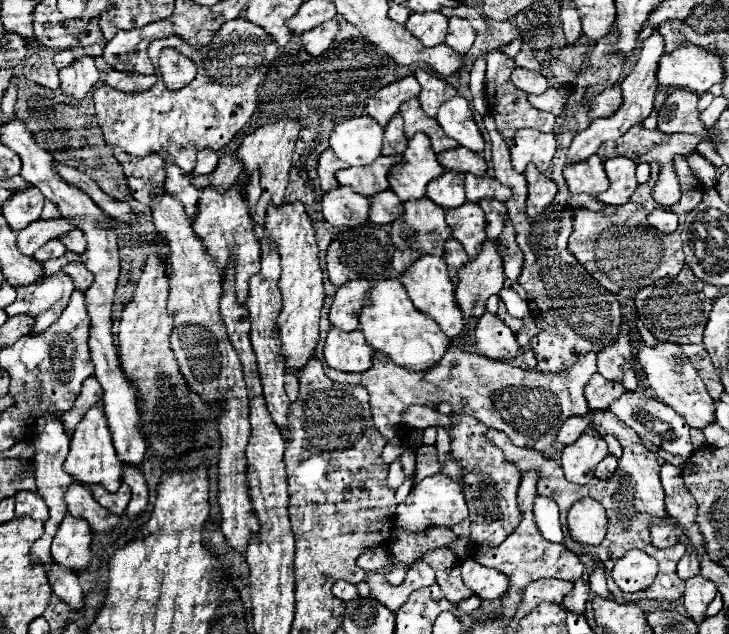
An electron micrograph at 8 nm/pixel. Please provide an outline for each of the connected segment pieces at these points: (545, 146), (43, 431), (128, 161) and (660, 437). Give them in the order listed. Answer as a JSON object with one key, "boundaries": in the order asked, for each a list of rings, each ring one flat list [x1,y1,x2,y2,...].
{"boundaries":[[[518,130,512,140,510,156,514,170,524,172,528,164,534,164,540,172,550,168,550,160,556,152,556,140,552,132,544,134,538,130]],[[42,414,40,418,36,418,36,426,34,426,34,446,36,446,36,456,34,456,34,466,36,466,36,486,38,486,38,492,44,496,44,502,50,510,50,518,44,522,44,536,34,544,34,550,32,550,32,560,36,562,42,562,44,566,48,566,52,562,52,556,50,556,50,544,52,544,52,538,56,534,56,528,58,524,62,522,64,514,66,514,66,502,64,502,64,490,68,484,72,484,72,476,68,472,64,472,64,458,68,456,68,436,64,434,64,428,62,428,62,420,58,414]],[[114,150,116,160,122,164,124,174,128,178,130,192,136,200,146,200,152,194,164,192,164,162,158,154,148,154,148,158,136,158,132,154,124,154,122,150]],[[624,392,618,400,610,404,610,412,614,412,624,424,628,424,642,440,648,440,670,454,680,454,686,458,692,454,692,442,690,442,690,432,688,432,690,426,670,406,658,402,656,398,646,398,640,392]]]}

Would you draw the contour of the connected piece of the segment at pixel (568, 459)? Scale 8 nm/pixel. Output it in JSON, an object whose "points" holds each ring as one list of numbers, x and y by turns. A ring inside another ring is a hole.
{"points":[[582,434,574,444,562,452,562,468,566,480,574,484,588,484,594,478,596,464,608,454,608,446,602,436]]}

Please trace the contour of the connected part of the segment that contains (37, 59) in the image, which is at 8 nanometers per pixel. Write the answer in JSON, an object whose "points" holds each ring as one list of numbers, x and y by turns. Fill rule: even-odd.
{"points":[[42,48,36,54,32,54,26,60,24,66,24,76,36,84,42,84,46,88,60,88,58,80,58,68,54,66,54,50,52,48]]}

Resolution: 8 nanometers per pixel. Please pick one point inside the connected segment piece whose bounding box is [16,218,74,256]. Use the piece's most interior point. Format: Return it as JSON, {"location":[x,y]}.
{"location":[38,233]}

